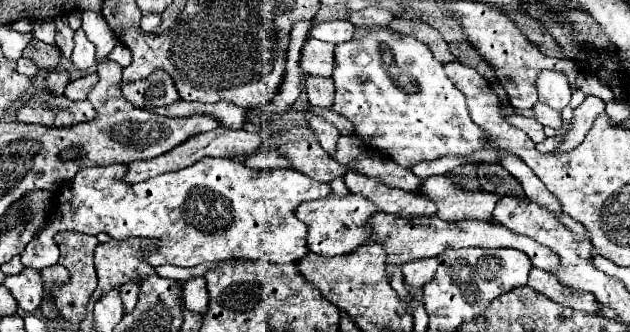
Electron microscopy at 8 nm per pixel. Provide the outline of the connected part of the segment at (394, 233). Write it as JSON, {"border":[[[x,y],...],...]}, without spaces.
{"border":[[[374,213],[372,219],[368,221],[372,227],[372,243],[378,243],[384,247],[386,251],[386,265],[394,267],[394,265],[404,265],[410,261],[418,261],[418,259],[428,259],[428,257],[438,257],[446,247],[512,247],[518,251],[524,251],[532,265],[550,273],[558,273],[562,269],[560,257],[548,249],[542,247],[540,243],[536,243],[530,237],[518,235],[502,225],[490,225],[488,221],[458,221],[458,223],[446,223],[442,219],[438,219],[436,215],[432,217],[414,217],[414,219],[400,219],[388,213]]]}

